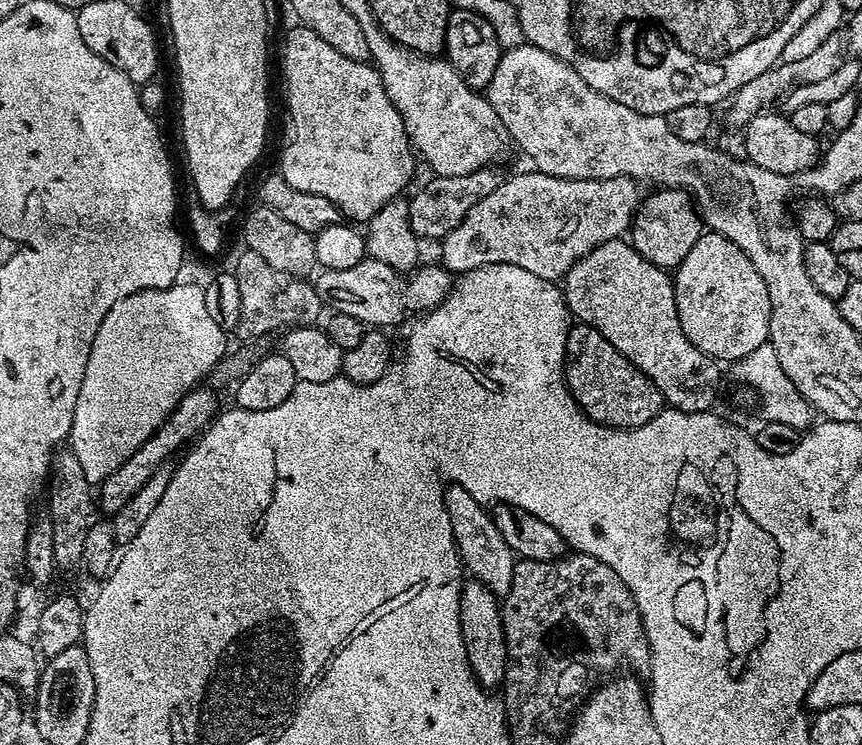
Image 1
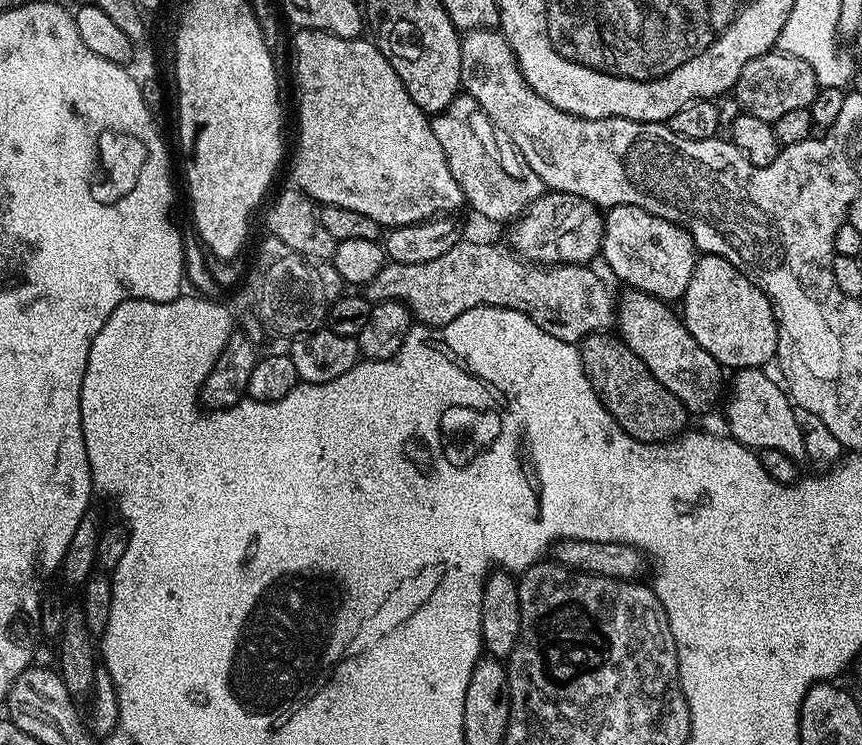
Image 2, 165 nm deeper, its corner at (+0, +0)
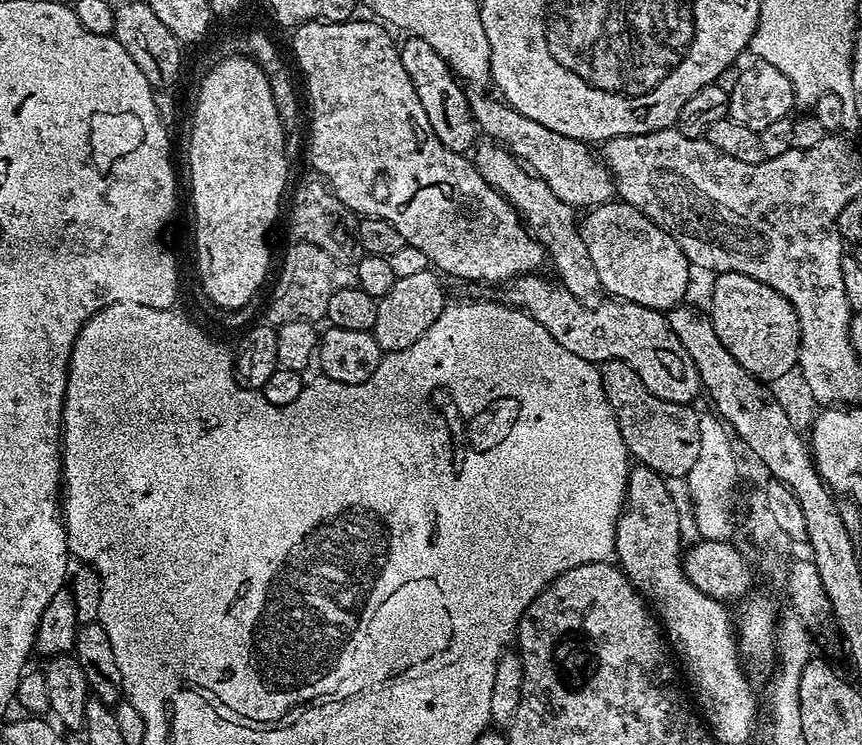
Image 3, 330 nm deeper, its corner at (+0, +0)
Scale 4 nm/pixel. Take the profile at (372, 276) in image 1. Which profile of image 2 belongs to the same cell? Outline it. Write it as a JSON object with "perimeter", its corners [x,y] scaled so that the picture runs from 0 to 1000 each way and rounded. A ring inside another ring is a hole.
{"perimeter":[[[535,321],[527,330],[522,330],[522,336],[513,341],[513,346],[503,346],[500,352],[447,353],[445,360],[439,362],[436,372],[425,383],[425,396],[433,405],[461,403],[492,438],[527,432],[527,427],[531,427],[531,421],[541,421],[541,416],[570,411],[601,416],[614,424],[625,440],[633,443],[633,448],[667,463],[672,463],[673,458],[687,446],[698,446],[711,439],[716,428],[716,399],[710,399],[704,379],[687,361],[687,357],[622,354],[618,349],[609,349],[594,337],[593,332],[581,328],[551,328],[548,322]]]}

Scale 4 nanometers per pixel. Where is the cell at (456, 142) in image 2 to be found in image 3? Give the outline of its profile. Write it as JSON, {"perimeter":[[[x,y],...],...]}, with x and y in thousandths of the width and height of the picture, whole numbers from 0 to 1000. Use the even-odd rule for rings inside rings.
{"perimeter":[[[571,191],[558,192],[550,204],[550,219],[559,239],[594,274],[603,287],[609,306],[622,318],[622,323],[631,332],[638,354],[645,358],[644,369],[652,377],[657,389],[674,400],[687,400],[690,392],[697,391],[694,362],[689,362],[689,352],[684,348],[684,336],[680,336],[680,325],[674,302],[671,299],[669,281],[644,264],[643,258],[632,242],[617,235],[607,220],[599,216],[590,204]]]}

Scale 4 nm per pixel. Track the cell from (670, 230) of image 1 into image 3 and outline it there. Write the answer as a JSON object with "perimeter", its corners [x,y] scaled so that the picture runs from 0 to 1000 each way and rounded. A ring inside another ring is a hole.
{"perimeter":[[[706,271],[676,291],[675,310],[697,388],[706,399],[751,413],[783,413],[798,392],[800,356],[787,325],[740,281],[723,271]]]}

